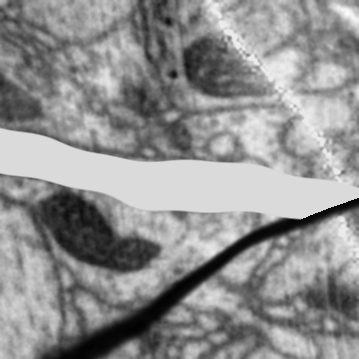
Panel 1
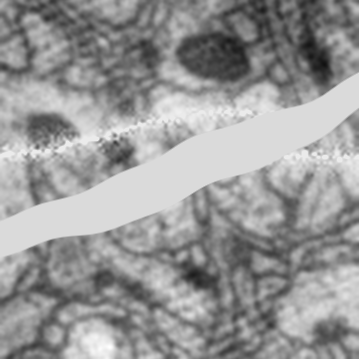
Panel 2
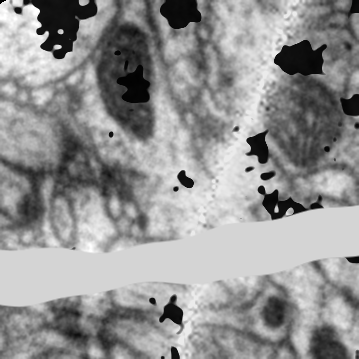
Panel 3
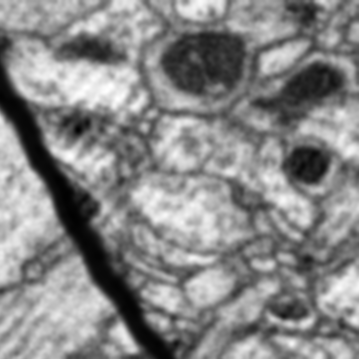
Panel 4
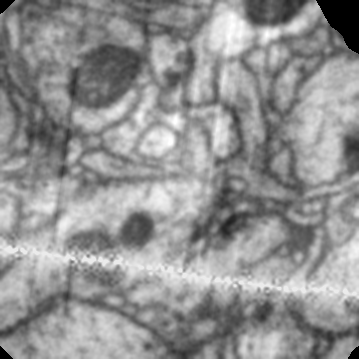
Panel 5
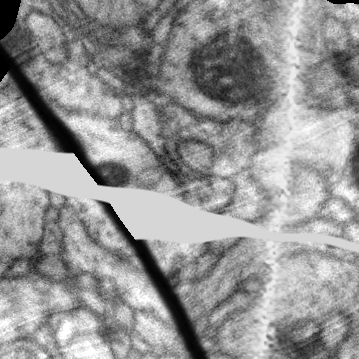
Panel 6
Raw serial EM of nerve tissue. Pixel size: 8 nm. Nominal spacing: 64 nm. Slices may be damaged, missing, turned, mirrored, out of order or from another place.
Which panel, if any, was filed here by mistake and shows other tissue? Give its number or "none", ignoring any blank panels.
none

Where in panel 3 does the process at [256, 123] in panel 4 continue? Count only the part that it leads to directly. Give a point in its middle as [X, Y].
[348, 273]

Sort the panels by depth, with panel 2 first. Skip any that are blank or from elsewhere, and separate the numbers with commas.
2, 5, 6, 1, 3, 4

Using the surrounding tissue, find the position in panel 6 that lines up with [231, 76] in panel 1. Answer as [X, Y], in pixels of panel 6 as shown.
[233, 78]

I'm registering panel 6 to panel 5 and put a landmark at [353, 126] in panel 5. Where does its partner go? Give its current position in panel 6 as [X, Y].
[300, 325]

